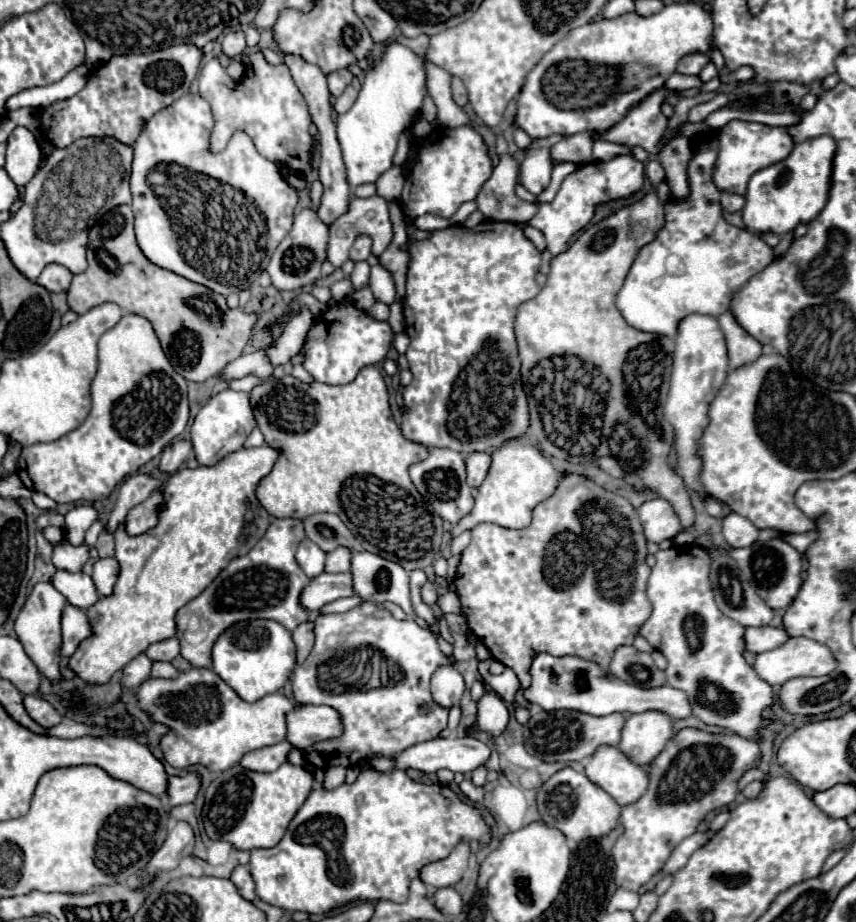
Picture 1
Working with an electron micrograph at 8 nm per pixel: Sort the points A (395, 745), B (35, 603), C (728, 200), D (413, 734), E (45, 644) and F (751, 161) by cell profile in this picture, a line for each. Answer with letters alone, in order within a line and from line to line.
A D
B E
C
F

